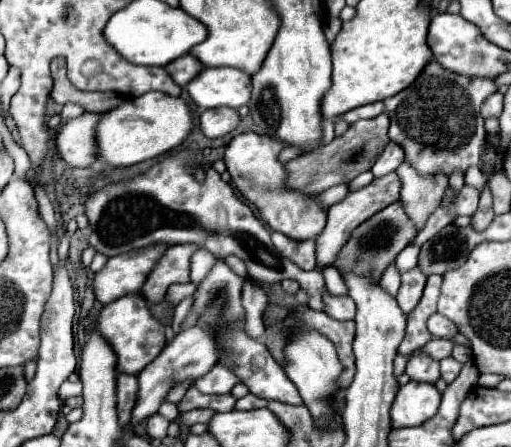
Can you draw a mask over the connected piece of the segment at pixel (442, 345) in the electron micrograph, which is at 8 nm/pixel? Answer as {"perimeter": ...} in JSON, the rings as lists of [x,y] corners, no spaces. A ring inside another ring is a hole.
{"perimeter":[[[432,339],[430,343],[426,343],[422,349],[418,349],[418,351],[422,351],[422,353],[426,353],[426,355],[430,355],[432,359],[436,359],[436,361],[440,361],[440,359],[444,359],[444,357],[448,357],[450,353],[452,353],[452,341],[448,341],[448,339]]]}

